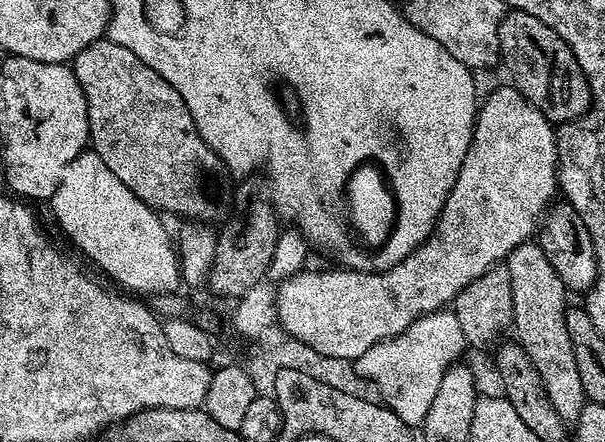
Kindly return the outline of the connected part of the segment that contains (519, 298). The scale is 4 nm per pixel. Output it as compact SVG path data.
M533 240L512 250L507 265L511 272L512 329L517 330L515 341L527 356L531 356L531 364L535 364L535 372L539 372L539 380L543 380L547 400L551 400L555 412L559 412L563 419L575 420L583 412L587 399L579 380L579 368L575 365L571 336L567 336L567 291L563 280L559 280L559 272L551 268L551 260L547 260L543 248Z

